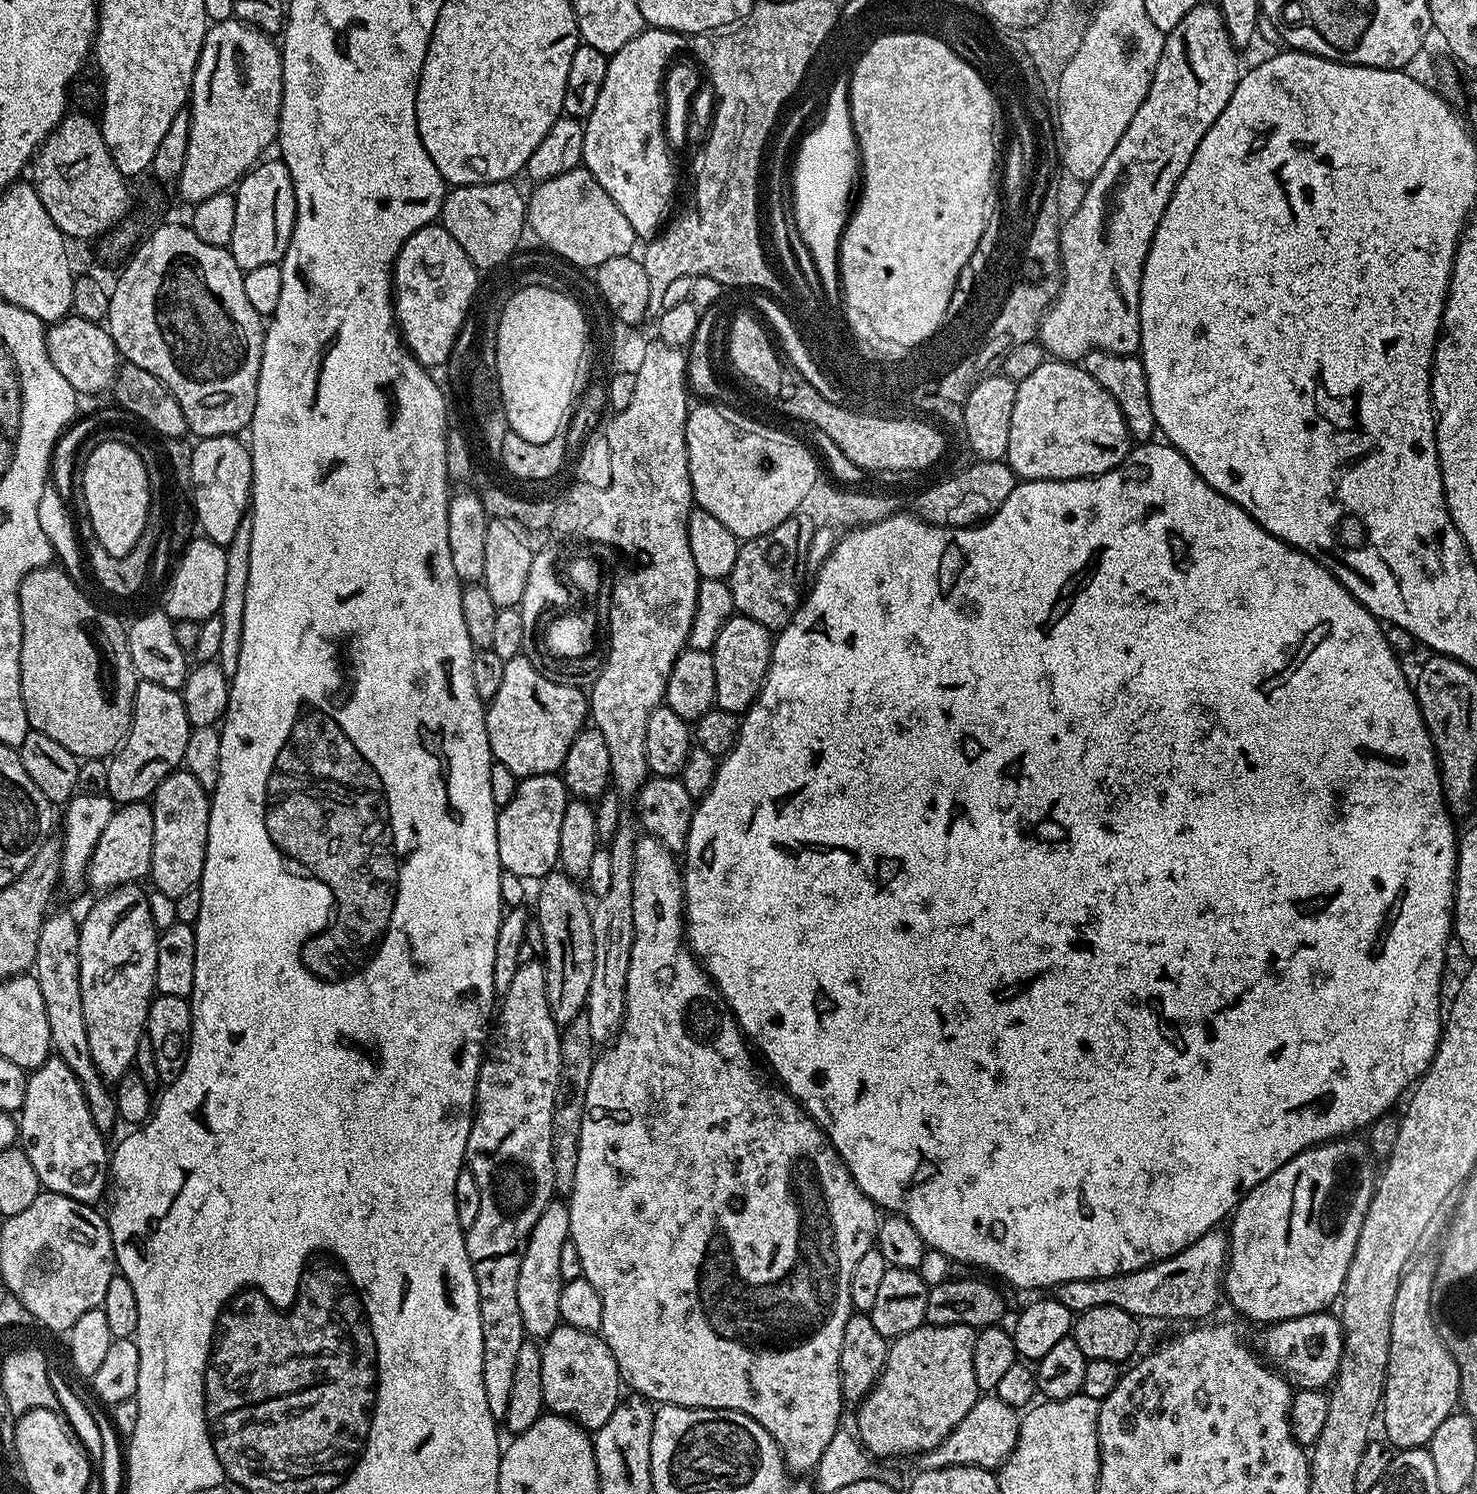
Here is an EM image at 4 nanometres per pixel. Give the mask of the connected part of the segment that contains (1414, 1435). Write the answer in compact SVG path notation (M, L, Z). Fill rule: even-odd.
M1419 1260L1405 1271L1398 1282L1398 1294L1394 1294L1394 1310L1390 1318L1390 1350L1388 1375L1384 1377L1382 1420L1384 1416L1387 1443L1396 1450L1425 1447L1439 1424L1457 1411L1460 1399L1457 1360L1442 1342L1434 1319L1432 1283L1436 1260Z

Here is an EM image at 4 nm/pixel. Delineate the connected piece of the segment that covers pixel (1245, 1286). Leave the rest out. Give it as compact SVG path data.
M1341 1138L1329 1140L1327 1144L1317 1144L1315 1148L1308 1148L1302 1154L1290 1158L1270 1178L1266 1178L1258 1186L1254 1186L1247 1192L1244 1199L1230 1217L1232 1232L1227 1233L1228 1238L1228 1267L1224 1270L1223 1295L1229 1300L1242 1315L1248 1320L1257 1320L1260 1326L1274 1324L1278 1320L1289 1320L1306 1314L1323 1312L1331 1309L1339 1301L1346 1282L1346 1270L1350 1270L1350 1262L1354 1258L1354 1250L1358 1246L1358 1234L1362 1234L1362 1222L1366 1210L1370 1210L1372 1194L1376 1190L1378 1179L1378 1164L1374 1159L1372 1149L1364 1138Z

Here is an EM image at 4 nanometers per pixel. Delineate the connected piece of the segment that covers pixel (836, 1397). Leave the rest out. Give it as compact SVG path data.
M647 834L641 835L634 846L634 946L630 950L630 970L626 974L626 1010L624 1023L615 1040L611 1041L595 1057L593 1072L590 1074L589 1085L586 1087L585 1110L582 1114L581 1136L578 1138L578 1162L575 1167L573 1190L566 1196L568 1213L570 1214L570 1239L574 1246L578 1246L578 1258L582 1258L583 1279L598 1290L598 1298L602 1298L602 1326L599 1335L603 1336L606 1346L610 1346L610 1354L614 1354L614 1362L620 1371L620 1379L628 1384L633 1393L643 1396L649 1402L661 1404L677 1404L683 1408L721 1408L734 1410L754 1418L770 1438L780 1447L784 1456L784 1466L789 1473L811 1473L818 1466L818 1458L826 1451L830 1438L841 1431L840 1411L846 1408L844 1396L840 1392L840 1355L842 1354L842 1334L846 1330L848 1317L853 1315L854 1309L850 1302L850 1274L854 1274L854 1266L862 1254L869 1252L876 1242L878 1227L878 1209L872 1200L854 1182L847 1166L837 1154L836 1147L828 1140L828 1135L812 1121L812 1117L800 1107L800 1103L783 1087L777 1086L771 1079L764 1077L764 1072L752 1061L753 1049L746 1043L746 1037L740 1031L737 1017L728 1009L724 995L720 993L712 977L704 971L704 965L693 954L686 943L686 929L684 926L684 878L681 865L678 863L677 853L672 849L662 846L658 838Z

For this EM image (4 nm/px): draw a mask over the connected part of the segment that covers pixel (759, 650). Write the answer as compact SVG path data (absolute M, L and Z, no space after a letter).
M733 614L722 626L718 634L718 642L714 642L711 654L715 673L715 707L735 714L747 713L759 696L764 679L769 672L772 661L773 633L766 626L754 622L754 618L746 618Z

